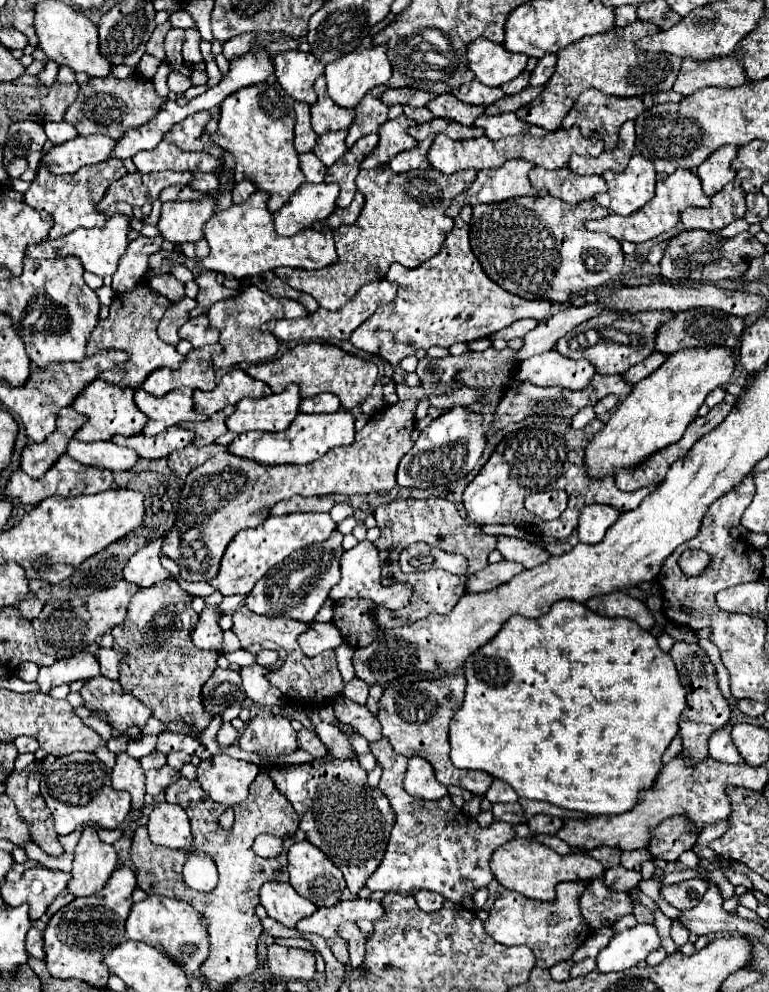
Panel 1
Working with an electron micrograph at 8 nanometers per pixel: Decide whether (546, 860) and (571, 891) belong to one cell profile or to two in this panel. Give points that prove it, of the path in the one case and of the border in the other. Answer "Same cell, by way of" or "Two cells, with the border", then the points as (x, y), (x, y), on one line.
Two cells, with the border (503, 889), (514, 890), (519, 894), (524, 894), (531, 900), (551, 901), (554, 900), (557, 884), (579, 880), (590, 881)

